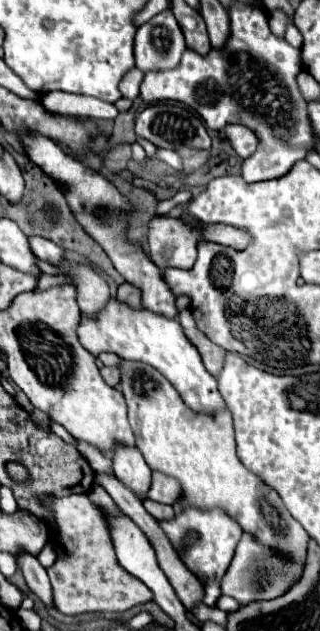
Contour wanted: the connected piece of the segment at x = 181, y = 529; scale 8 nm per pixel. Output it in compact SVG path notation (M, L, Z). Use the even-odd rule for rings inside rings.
M187 509L181 515L175 515L173 521L161 521L161 527L167 533L167 537L171 539L175 549L183 545L185 531L197 531L199 533L199 539L193 545L183 545L183 549L179 549L179 553L183 553L179 557L183 559L183 563L199 579L203 579L203 585L205 585L203 603L215 605L217 597L221 595L219 581L225 575L225 571L229 567L229 559L233 559L233 551L235 551L235 547L237 547L237 543L241 539L241 527L237 525L237 521L229 519L229 515L225 511L221 511L221 509L215 509L215 511L199 511L199 509L193 511L193 509Z

